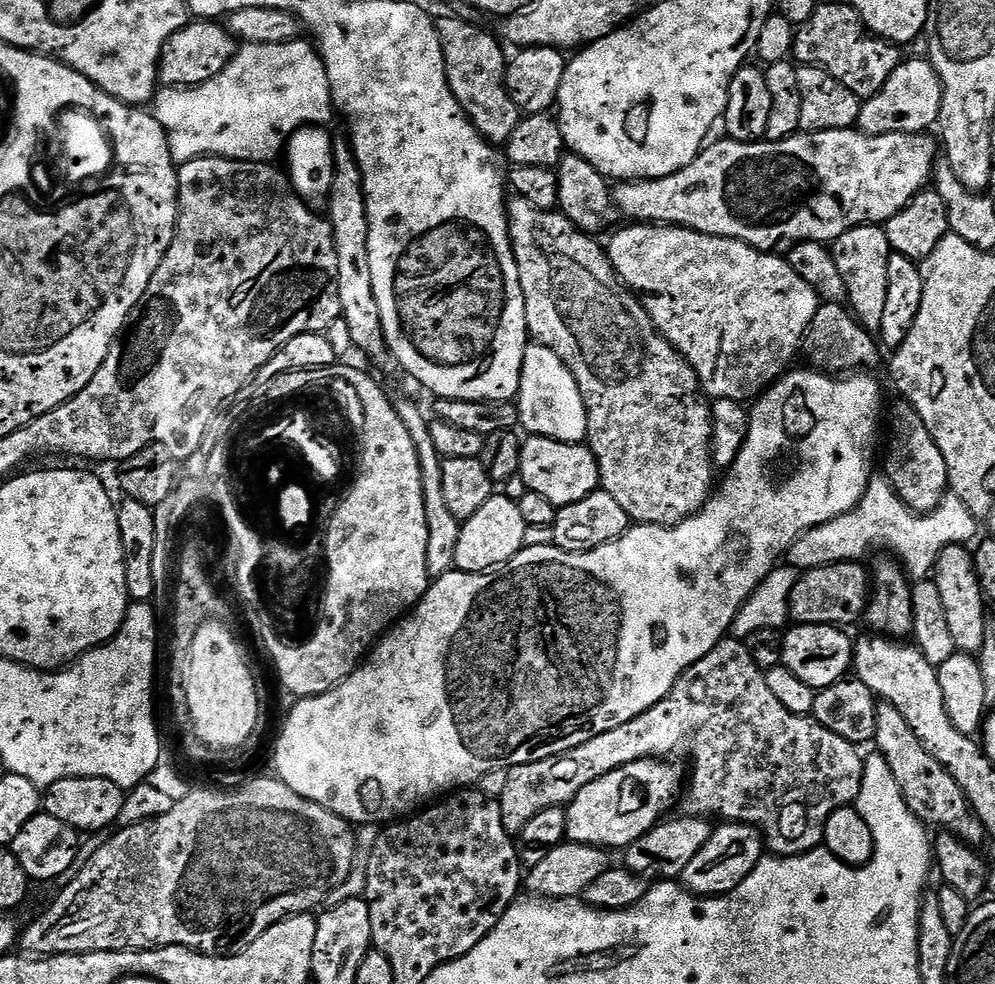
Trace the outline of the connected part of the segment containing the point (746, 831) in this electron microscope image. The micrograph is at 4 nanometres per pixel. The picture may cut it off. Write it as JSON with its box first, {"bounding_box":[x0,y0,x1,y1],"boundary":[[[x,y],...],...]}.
{"bounding_box":[682,823,765,896],"boundary":[[[721,823],[713,827],[710,842],[706,842],[706,846],[702,846],[702,850],[698,850],[694,858],[690,858],[682,883],[696,896],[724,896],[737,888],[765,855],[764,838],[761,829],[755,824]]]}

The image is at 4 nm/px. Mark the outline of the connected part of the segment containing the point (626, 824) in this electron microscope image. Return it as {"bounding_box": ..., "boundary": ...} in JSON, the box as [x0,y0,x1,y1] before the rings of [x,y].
{"bounding_box":[567,758,686,850],"boundary":[[[668,758],[635,760],[610,774],[602,774],[594,782],[582,786],[571,804],[567,805],[567,839],[574,844],[585,844],[605,850],[629,848],[642,834],[665,819],[668,807],[677,803],[686,780],[686,772]]]}

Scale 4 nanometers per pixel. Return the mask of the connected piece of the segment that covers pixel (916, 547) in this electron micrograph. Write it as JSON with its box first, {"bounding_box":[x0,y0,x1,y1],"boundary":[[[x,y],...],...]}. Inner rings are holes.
{"bounding_box":[730,476,979,641],"boundary":[[[882,476],[873,477],[867,492],[860,499],[859,506],[845,515],[832,519],[820,527],[810,528],[788,548],[786,560],[796,568],[773,568],[770,579],[761,582],[754,594],[738,610],[730,629],[737,640],[747,641],[750,634],[758,630],[783,629],[789,623],[788,607],[790,594],[796,585],[797,570],[808,571],[823,565],[856,562],[869,548],[888,548],[899,558],[905,571],[913,579],[925,579],[936,567],[942,550],[950,545],[965,545],[976,534],[979,521],[970,514],[962,500],[951,492],[932,513],[917,514],[906,507],[892,484]]]}

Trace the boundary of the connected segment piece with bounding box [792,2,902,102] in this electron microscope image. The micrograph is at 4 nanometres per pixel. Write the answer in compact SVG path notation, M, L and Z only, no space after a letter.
M848 2L817 3L814 14L810 14L810 22L796 28L792 47L792 56L797 65L826 70L826 74L838 78L846 90L854 90L862 102L874 98L874 94L878 94L882 86L890 82L890 74L894 74L902 62L900 52L897 45L869 32L858 10Z

